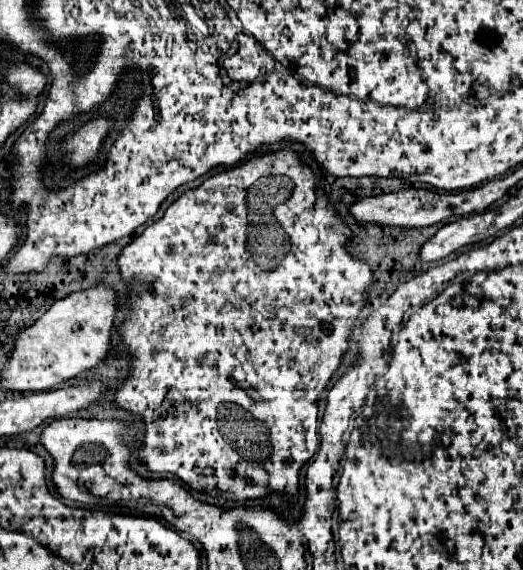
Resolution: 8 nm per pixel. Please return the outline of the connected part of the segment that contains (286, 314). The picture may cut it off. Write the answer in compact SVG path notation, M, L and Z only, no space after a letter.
M289 149L277 151L273 155L253 157L251 161L237 165L225 173L213 175L205 179L197 189L187 191L177 201L173 201L165 215L151 223L139 237L135 237L121 253L119 257L119 269L123 281L131 283L133 287L141 289L143 285L151 287L151 295L131 295L131 313L127 315L125 323L121 325L121 335L125 335L125 345L135 355L129 383L119 387L115 403L127 411L141 413L141 417L147 423L145 429L145 445L139 449L139 459L149 465L151 471L157 473L173 473L183 483L191 485L191 471L197 467L213 467L215 473L211 475L211 481L215 485L191 485L195 489L207 489L215 493L215 489L221 491L227 499L257 499L271 491L283 491L289 495L297 493L297 479L299 469L305 461L313 457L317 451L319 441L319 409L317 399L321 397L321 391L325 389L327 381L331 379L333 371L341 363L341 355L347 349L347 337L351 333L353 321L357 319L361 307L365 305L363 291L371 285L371 269L355 261L345 251L345 241L351 237L351 231L347 225L337 219L333 209L315 207L315 175L309 171L309 167L303 167L299 157L291 153Z

